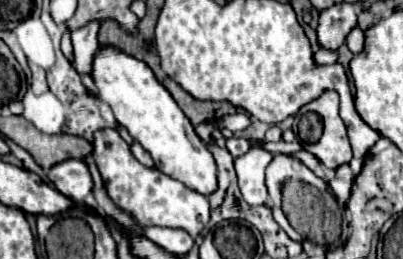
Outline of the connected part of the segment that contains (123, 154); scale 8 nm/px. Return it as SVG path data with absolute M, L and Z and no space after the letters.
M102 129L94 137L94 161L98 161L98 169L104 181L104 187L110 199L132 217L138 219L140 225L160 225L160 227L178 227L196 237L210 217L208 199L198 191L186 187L184 183L160 173L158 169L144 167L130 151L130 145L118 135L116 129Z

